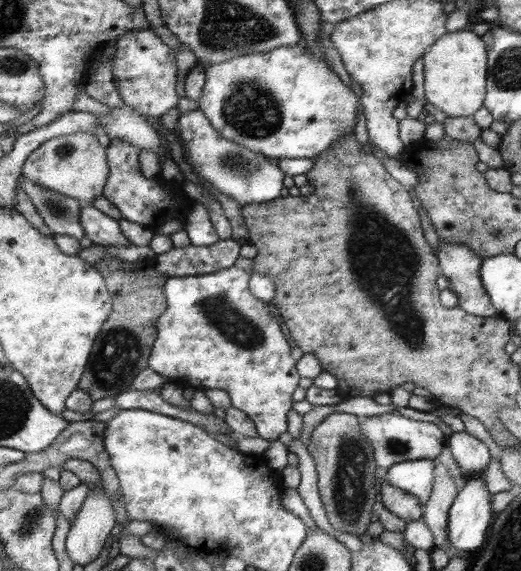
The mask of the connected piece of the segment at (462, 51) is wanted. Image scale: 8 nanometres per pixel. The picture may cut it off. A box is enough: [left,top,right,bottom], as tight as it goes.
[422,32,486,118]

